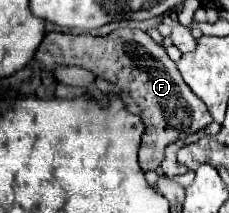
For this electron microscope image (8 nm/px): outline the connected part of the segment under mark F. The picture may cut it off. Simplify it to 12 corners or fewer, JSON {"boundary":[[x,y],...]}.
{"boundary":[[144,30],[48,32],[34,58],[80,66],[134,98],[138,162],[212,124],[166,50]]}

